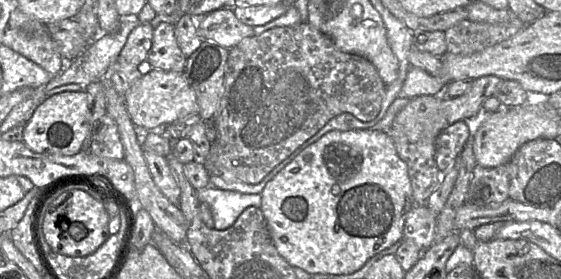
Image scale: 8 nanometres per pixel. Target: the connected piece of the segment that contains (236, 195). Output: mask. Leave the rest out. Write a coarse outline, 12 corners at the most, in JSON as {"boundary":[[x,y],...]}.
{"boundary":[[197,190],[210,207],[214,229],[231,227],[248,207],[260,209],[260,194]]}

